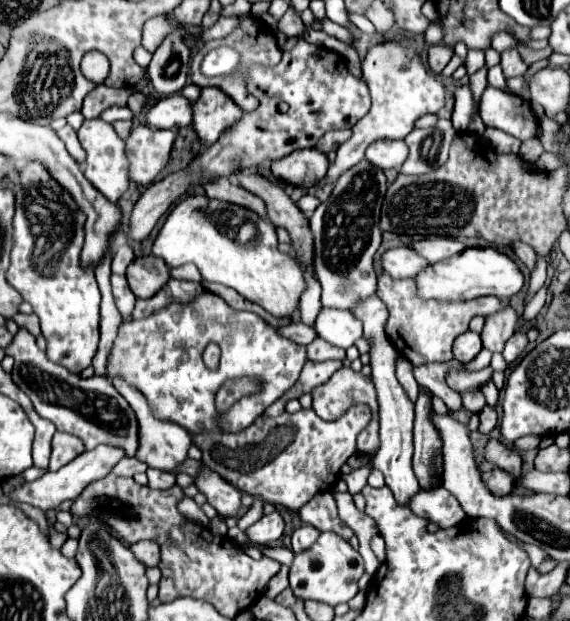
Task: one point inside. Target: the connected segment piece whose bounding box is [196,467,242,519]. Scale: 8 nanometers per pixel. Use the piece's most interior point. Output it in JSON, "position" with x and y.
{"position":[224,498]}

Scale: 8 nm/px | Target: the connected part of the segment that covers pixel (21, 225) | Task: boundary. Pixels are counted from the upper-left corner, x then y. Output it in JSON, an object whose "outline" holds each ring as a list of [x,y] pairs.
{"outline":[[[30,161],[30,163],[20,171],[18,181],[20,181],[20,191],[14,191],[14,195],[16,195],[16,211],[14,211],[14,223],[12,223],[12,227],[14,227],[14,247],[12,247],[12,253],[10,253],[10,267],[8,267],[8,271],[6,271],[6,281],[8,281],[16,291],[20,291],[22,299],[28,301],[28,303],[32,305],[34,313],[38,315],[42,335],[44,335],[46,341],[48,341],[46,355],[48,355],[54,363],[58,363],[58,365],[70,369],[72,373],[80,373],[82,369],[86,369],[86,367],[92,363],[92,357],[94,357],[94,353],[96,353],[96,347],[98,347],[98,321],[100,321],[100,315],[98,315],[98,311],[100,311],[100,291],[98,291],[98,283],[96,283],[96,279],[94,279],[94,271],[92,271],[90,267],[82,267],[82,261],[80,261],[80,251],[82,251],[82,245],[84,245],[84,223],[86,223],[86,215],[84,215],[84,211],[74,203],[72,195],[70,195],[56,179],[52,179],[52,175],[50,175],[50,179],[48,179],[48,171],[46,171],[46,167],[42,167],[42,163]]]}

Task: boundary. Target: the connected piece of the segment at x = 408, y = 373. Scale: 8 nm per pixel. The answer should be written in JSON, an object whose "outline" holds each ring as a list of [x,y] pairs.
{"outline":[[[398,357],[398,359],[396,359],[396,377],[398,377],[400,385],[406,389],[408,397],[410,397],[412,401],[416,401],[416,397],[418,397],[418,383],[416,383],[416,379],[414,379],[412,365],[408,363],[406,357]]]}

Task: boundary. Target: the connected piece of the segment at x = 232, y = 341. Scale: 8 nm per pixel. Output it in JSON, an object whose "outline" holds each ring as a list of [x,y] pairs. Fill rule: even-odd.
{"outline":[[[202,291],[188,303],[172,301],[166,307],[158,309],[156,313],[148,315],[146,319],[122,323],[118,329],[118,337],[110,349],[106,371],[108,371],[108,379],[120,377],[126,383],[130,383],[134,389],[138,389],[146,397],[156,419],[172,421],[172,423],[184,427],[186,431],[190,431],[192,435],[200,435],[200,433],[210,433],[216,429],[220,429],[224,433],[238,433],[238,431],[250,427],[254,423],[254,419],[260,417],[270,403],[280,399],[280,395],[286,393],[298,381],[298,375],[300,375],[304,363],[306,363],[306,349],[302,345],[282,337],[274,327],[270,327],[258,315],[254,315],[250,311],[236,311],[236,309],[228,307],[218,295],[214,295],[210,291]],[[208,343],[218,343],[222,349],[220,365],[216,371],[210,371],[202,361],[202,353]],[[242,375],[264,377],[270,385],[252,397],[242,397],[228,411],[220,413],[216,409],[216,401],[214,401],[218,387],[226,379],[234,379],[234,377],[242,377]]]}

